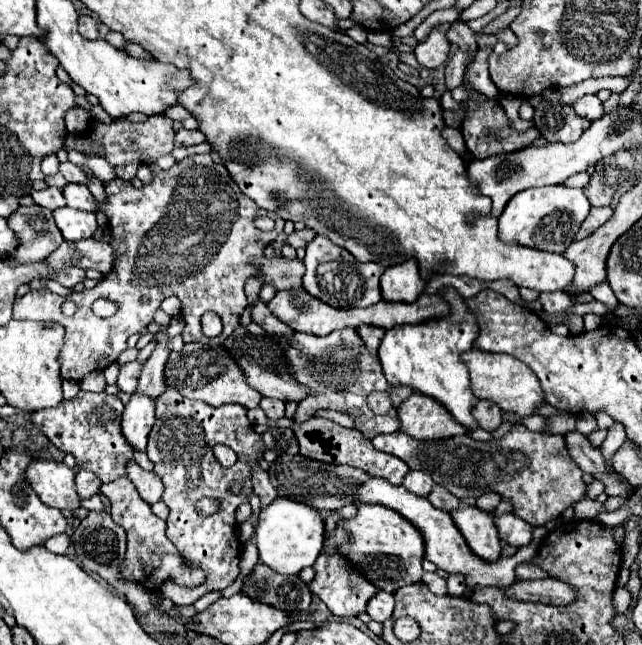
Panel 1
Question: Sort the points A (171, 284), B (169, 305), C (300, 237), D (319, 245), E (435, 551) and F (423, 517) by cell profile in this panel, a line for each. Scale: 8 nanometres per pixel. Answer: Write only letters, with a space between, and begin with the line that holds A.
A
B
C
D
E F

